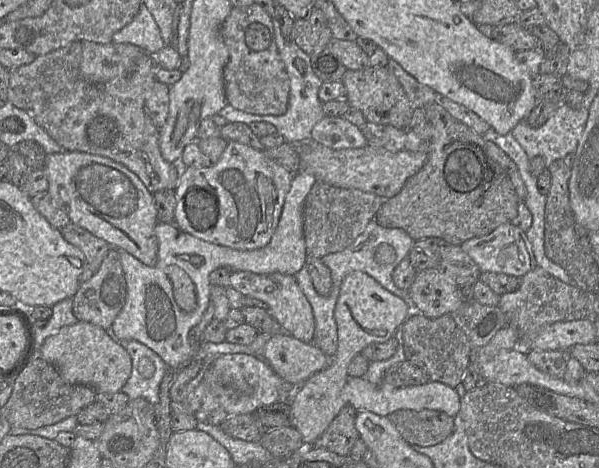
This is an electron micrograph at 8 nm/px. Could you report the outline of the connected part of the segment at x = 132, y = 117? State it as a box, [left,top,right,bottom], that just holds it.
[34,55,184,194]

